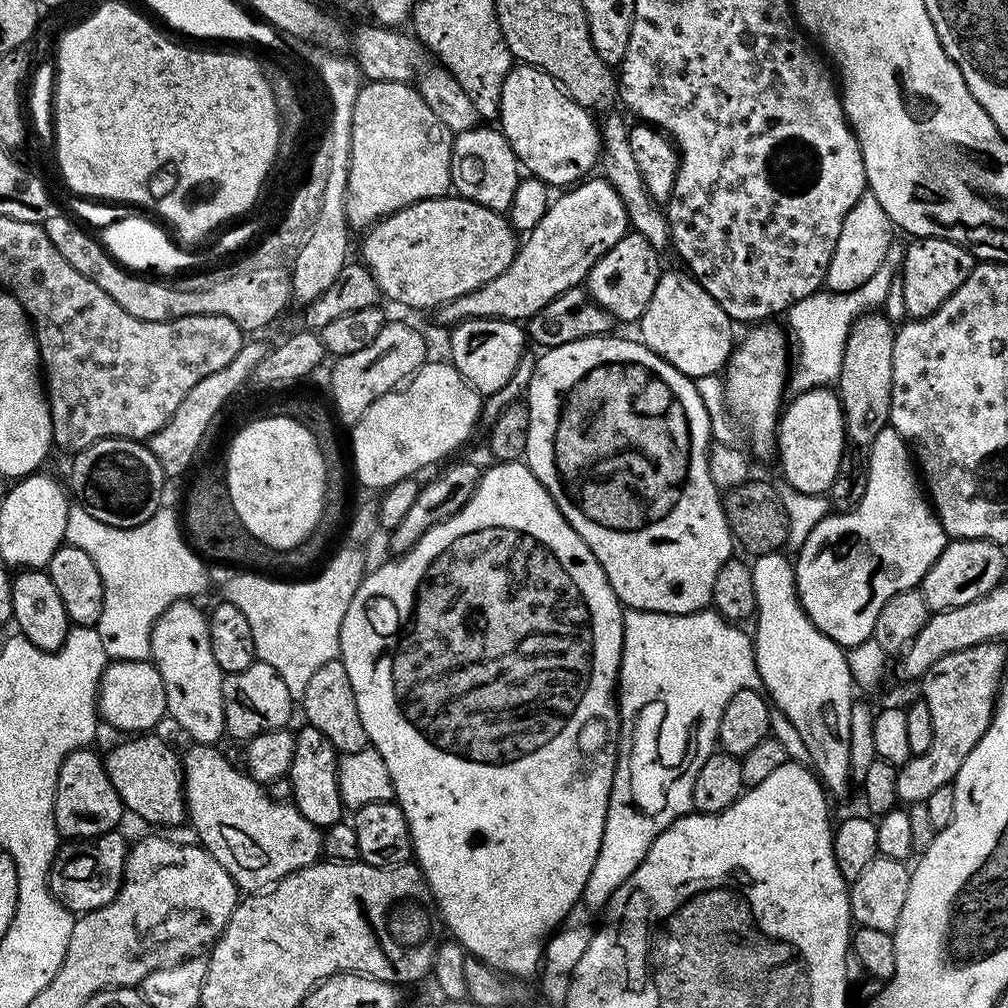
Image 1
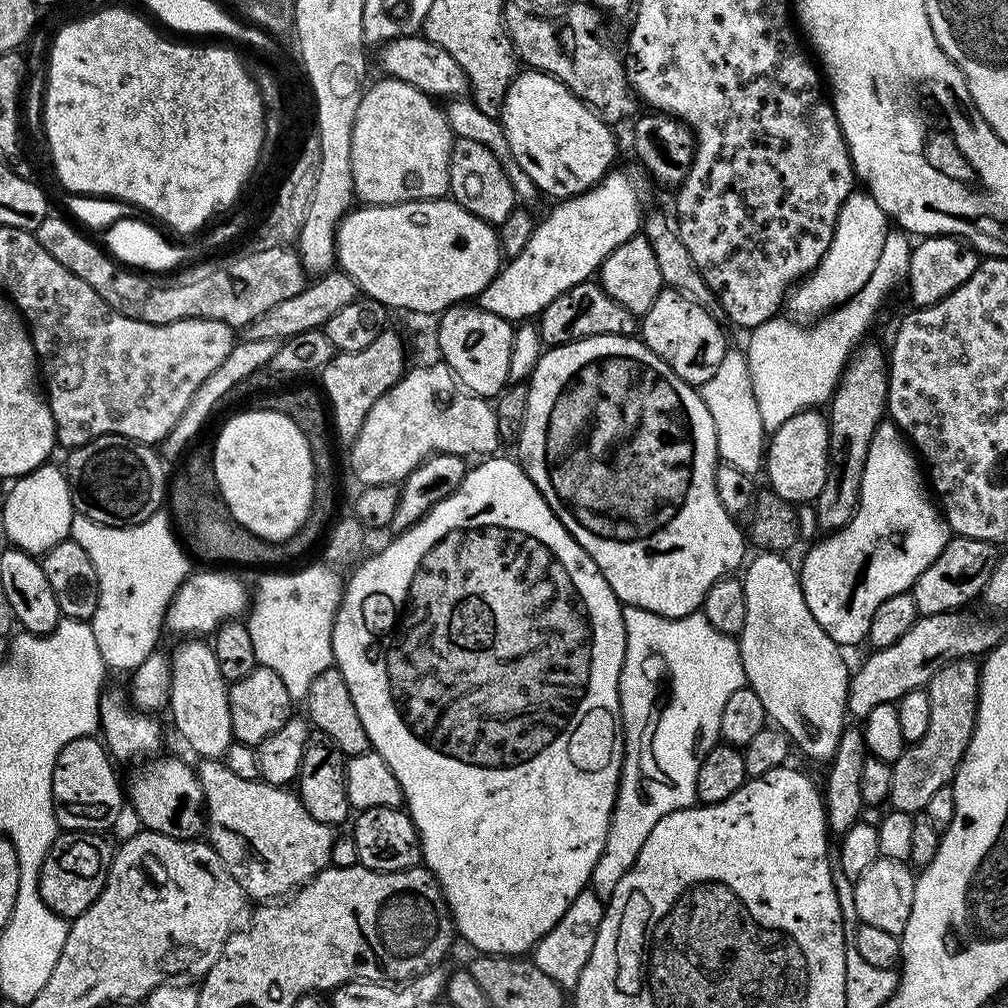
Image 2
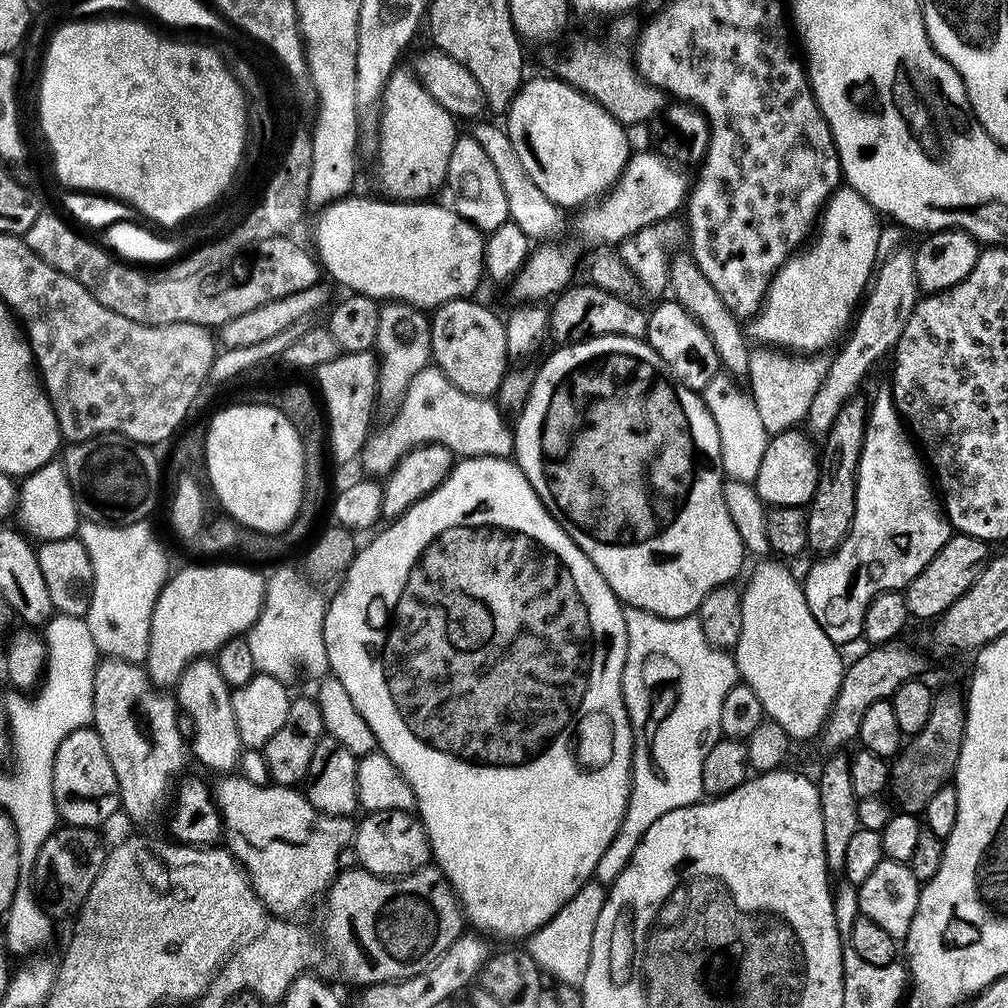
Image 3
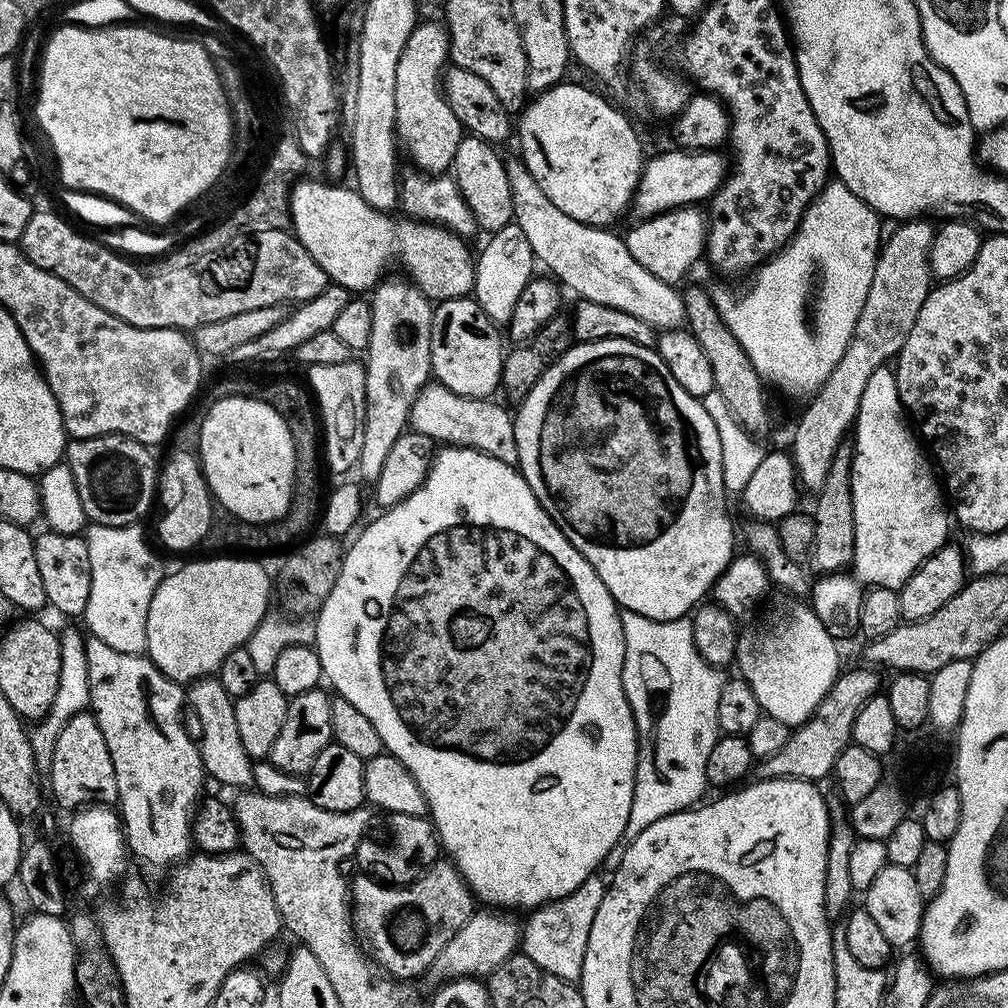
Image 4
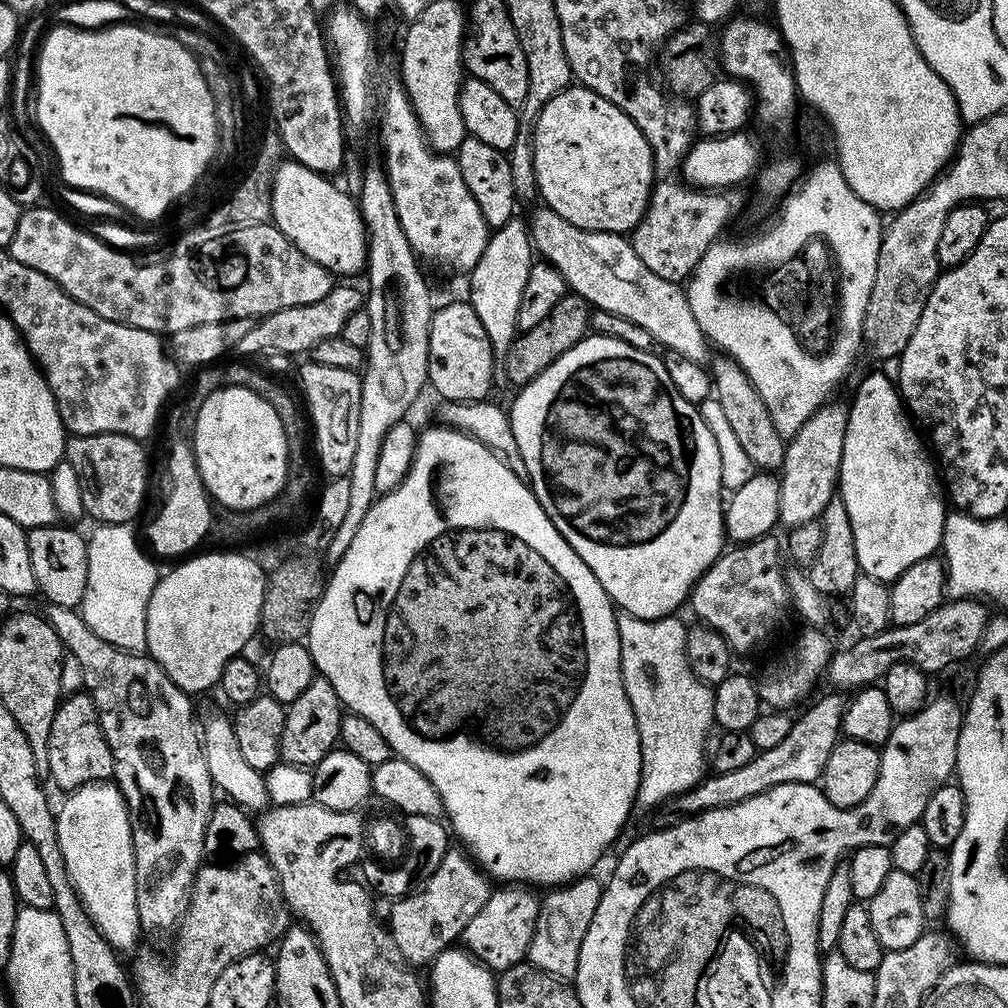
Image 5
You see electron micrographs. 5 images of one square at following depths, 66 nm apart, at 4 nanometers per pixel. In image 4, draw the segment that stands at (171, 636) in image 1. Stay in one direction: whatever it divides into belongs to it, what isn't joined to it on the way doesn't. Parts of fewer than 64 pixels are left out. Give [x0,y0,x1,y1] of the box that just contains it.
[186,677,254,788]

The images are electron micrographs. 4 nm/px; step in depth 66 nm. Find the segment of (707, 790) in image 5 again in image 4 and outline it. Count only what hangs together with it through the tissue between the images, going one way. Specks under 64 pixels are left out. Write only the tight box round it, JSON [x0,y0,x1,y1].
[759,666,882,780]

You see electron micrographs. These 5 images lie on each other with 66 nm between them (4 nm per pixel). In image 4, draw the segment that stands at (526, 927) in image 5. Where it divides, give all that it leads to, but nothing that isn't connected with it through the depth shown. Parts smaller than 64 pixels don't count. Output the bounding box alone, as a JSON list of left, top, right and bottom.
[422,910,522,990]

